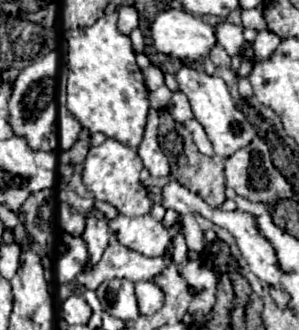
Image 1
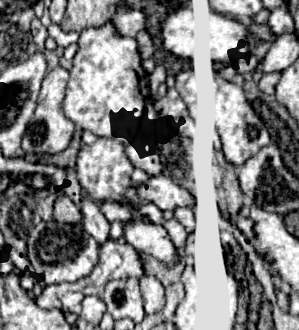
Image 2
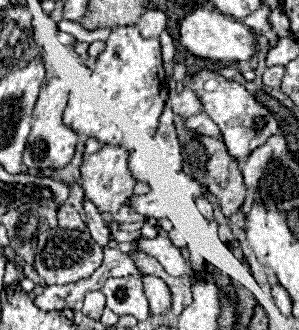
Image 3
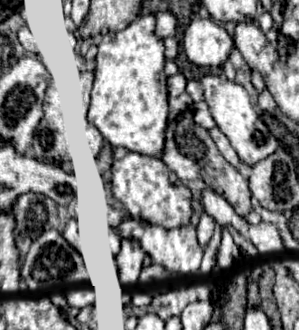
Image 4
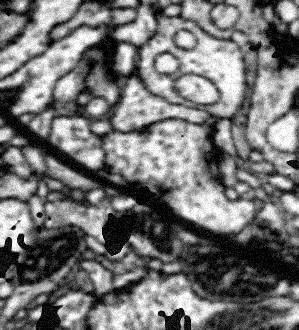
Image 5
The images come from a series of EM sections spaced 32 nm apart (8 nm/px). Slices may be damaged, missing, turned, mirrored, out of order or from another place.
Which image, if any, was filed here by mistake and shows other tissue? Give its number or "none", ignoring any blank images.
5

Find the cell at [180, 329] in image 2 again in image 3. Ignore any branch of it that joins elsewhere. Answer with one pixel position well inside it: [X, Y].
[198, 323]

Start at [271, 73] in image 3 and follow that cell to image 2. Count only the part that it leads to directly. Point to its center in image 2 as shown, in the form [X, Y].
[268, 84]

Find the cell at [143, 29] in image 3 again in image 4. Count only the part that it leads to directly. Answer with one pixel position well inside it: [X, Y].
[166, 21]

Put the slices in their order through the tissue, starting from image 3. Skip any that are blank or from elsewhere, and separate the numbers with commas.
3, 2, 1, 4

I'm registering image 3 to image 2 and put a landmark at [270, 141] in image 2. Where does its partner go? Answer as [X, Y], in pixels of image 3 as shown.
[276, 128]

